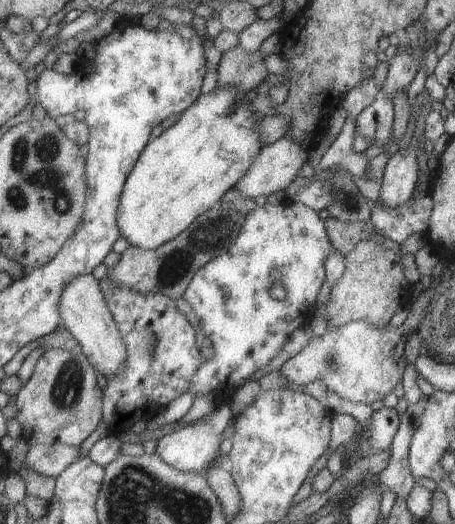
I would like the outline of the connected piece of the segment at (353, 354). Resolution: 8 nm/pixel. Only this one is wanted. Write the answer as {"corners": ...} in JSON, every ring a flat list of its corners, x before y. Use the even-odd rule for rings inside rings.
{"corners":[[423,288,415,300,409,302,407,320,397,327,388,324,382,328,372,328,362,320,348,322,338,328,328,326,322,336,310,338,298,354,282,362,278,373,284,382,292,382,297,387,316,381,322,382,332,394,354,404,360,402,369,405,375,400,382,400,401,382,407,364,404,354,405,342,420,328,428,302,430,290]]}

